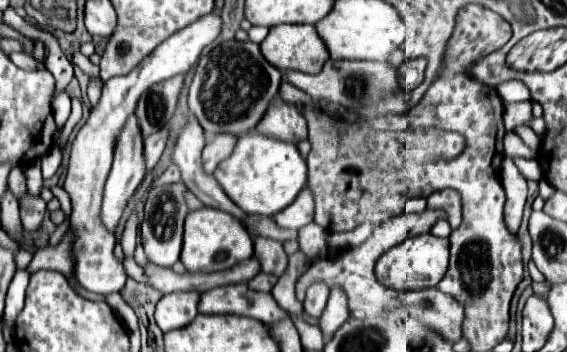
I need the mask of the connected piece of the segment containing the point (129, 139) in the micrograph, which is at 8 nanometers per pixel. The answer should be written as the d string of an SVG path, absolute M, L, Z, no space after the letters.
M130 117L126 127L122 129L118 141L116 141L114 163L112 163L110 175L106 179L106 185L104 185L104 197L102 197L102 207L100 207L100 221L110 233L114 233L114 229L116 229L116 225L118 225L118 221L120 221L120 217L128 205L128 199L134 195L134 191L142 183L144 175L146 175L146 171L144 171L144 157L142 157L140 127L138 127L136 117Z

